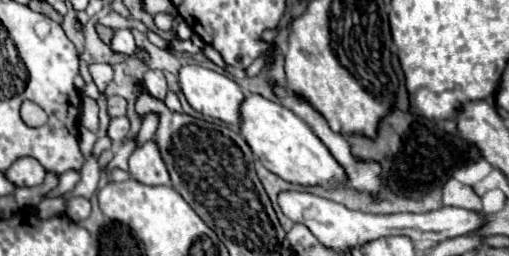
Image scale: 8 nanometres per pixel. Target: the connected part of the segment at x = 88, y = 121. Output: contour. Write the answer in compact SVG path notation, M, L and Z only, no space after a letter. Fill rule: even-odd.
M82 98L82 116L80 122L84 128L96 132L98 130L98 102L92 98Z

